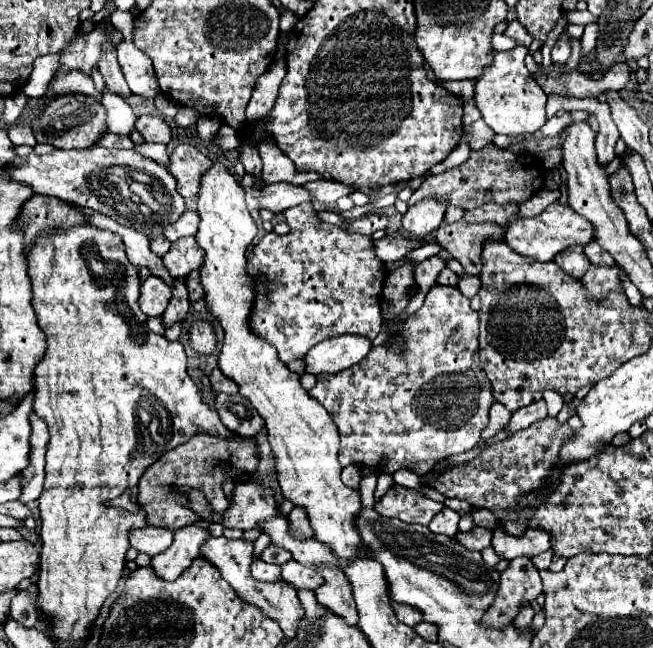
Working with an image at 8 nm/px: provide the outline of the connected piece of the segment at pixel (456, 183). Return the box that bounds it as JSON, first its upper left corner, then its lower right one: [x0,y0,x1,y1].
[408,143,546,209]

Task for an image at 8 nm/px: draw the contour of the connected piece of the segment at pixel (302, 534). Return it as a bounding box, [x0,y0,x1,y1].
[288,507,312,539]

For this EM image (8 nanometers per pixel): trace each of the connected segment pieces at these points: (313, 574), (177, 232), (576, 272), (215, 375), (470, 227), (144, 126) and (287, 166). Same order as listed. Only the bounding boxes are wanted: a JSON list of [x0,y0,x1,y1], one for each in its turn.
[[282,559,324,589],[164,211,200,243],[554,247,590,277],[210,369,238,395],[436,221,504,277],[136,115,170,143],[258,139,318,185]]

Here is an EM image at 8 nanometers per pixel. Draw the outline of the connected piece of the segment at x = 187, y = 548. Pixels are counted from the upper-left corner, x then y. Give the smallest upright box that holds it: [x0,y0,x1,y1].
[152,525,212,581]

